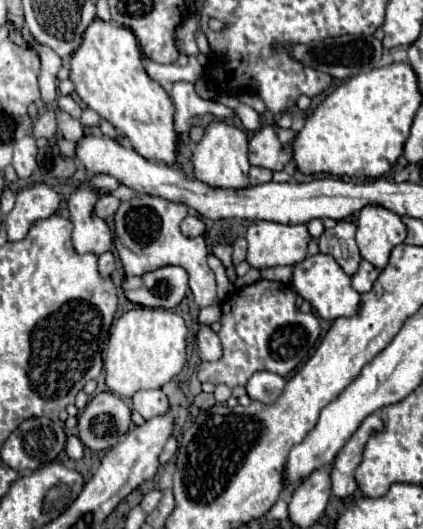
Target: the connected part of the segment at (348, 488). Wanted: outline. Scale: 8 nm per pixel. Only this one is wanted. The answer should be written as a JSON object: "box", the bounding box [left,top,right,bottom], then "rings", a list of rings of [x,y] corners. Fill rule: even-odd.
{"box":[331,415,383,499],"rings":[[[369,415],[363,419],[359,429],[351,435],[351,439],[345,443],[341,453],[337,453],[333,465],[331,465],[331,493],[339,499],[347,499],[355,493],[355,469],[361,463],[363,445],[367,439],[383,429],[383,421],[377,415]]]}

